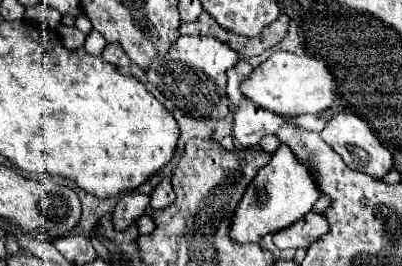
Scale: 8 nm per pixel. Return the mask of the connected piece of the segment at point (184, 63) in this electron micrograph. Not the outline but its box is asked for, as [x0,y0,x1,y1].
[146,35,240,119]

